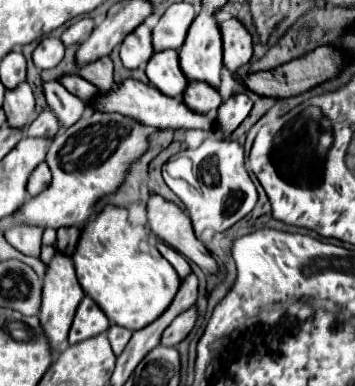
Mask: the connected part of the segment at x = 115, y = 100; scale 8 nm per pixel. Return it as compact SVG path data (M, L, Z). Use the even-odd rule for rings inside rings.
M124 80L120 84L118 90L110 92L110 94L104 94L104 98L100 102L96 102L96 110L108 110L108 112L120 112L128 118L134 118L138 122L144 122L146 126L152 126L152 128L184 128L184 130L190 130L190 128L200 128L200 130L212 130L212 120L206 118L204 114L196 114L192 110L188 110L182 102L182 98L170 98L166 94L160 94L160 90L148 86L148 84L142 84L138 80Z

